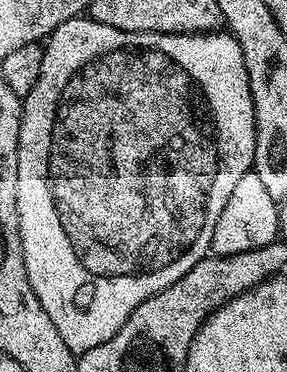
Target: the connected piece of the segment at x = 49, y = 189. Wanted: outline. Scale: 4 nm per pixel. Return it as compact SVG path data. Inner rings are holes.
M77 18L62 22L62 26L47 37L42 74L38 74L34 90L22 100L18 134L18 226L30 286L38 302L42 302L42 310L50 314L50 322L54 322L58 334L62 334L62 342L66 342L72 352L79 354L102 346L102 342L110 342L110 338L122 330L126 318L130 318L146 298L178 282L195 261L209 253L214 225L218 222L218 214L222 214L222 206L226 206L226 198L230 198L242 174L253 171L255 145L256 119L246 62L231 32L127 32L87 18Z

